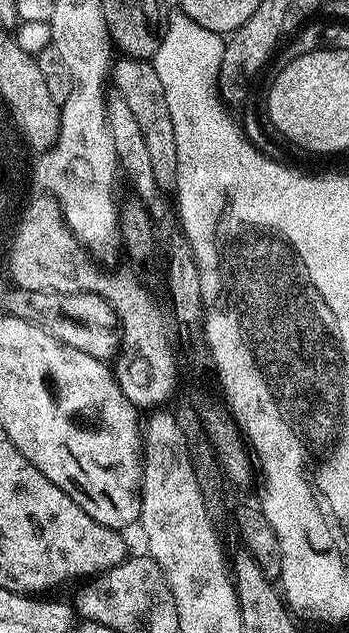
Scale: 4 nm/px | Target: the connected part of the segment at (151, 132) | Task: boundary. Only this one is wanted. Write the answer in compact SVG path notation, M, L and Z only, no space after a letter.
M130 58L116 59L109 73L109 80L114 91L119 92L121 98L125 98L129 110L133 110L133 118L137 118L141 126L145 146L149 146L149 154L153 158L153 170L156 177L167 176L168 181L175 181L177 178L177 138L173 134L173 118L169 118L169 106L165 106L165 90L161 86L161 78L157 78L154 63Z

